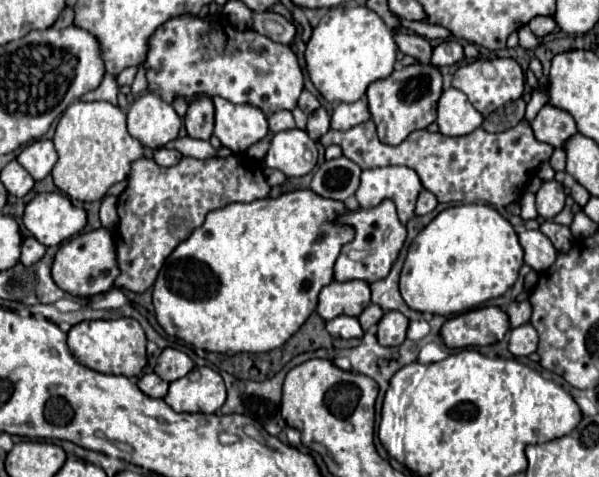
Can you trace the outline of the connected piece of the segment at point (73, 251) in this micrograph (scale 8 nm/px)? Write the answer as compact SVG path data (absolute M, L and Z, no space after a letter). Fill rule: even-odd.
M98 228L80 236L74 236L72 240L66 240L54 258L52 264L52 278L54 282L74 296L96 296L104 294L112 288L114 278L118 276L116 266L116 252L114 252L114 236L106 228Z

